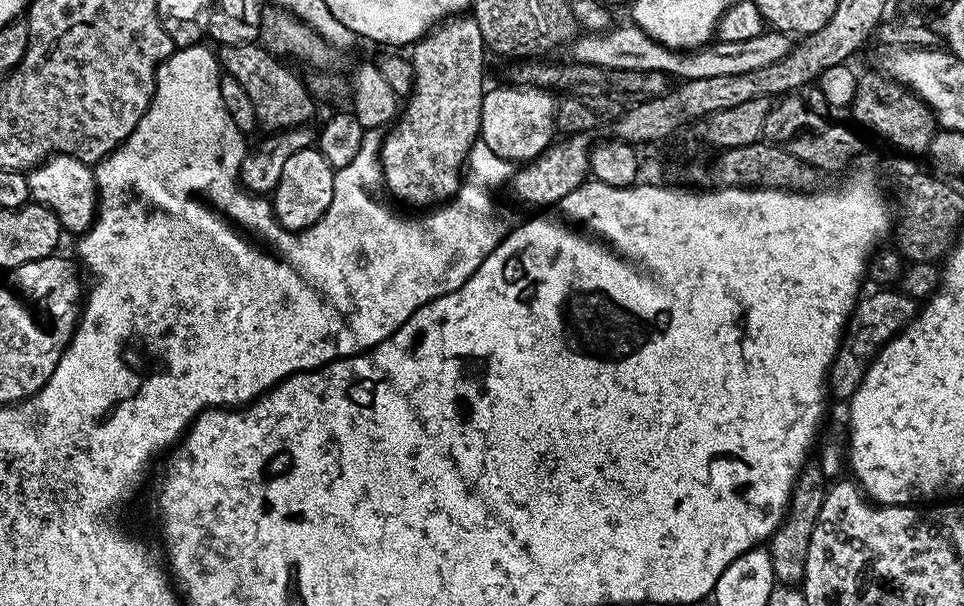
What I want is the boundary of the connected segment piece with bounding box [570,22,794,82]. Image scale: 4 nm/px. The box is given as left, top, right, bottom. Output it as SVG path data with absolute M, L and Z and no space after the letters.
M625 22L621 28L609 27L603 32L580 34L571 41L571 59L578 64L589 64L599 68L617 68L623 72L630 70L658 70L670 78L683 82L686 80L705 80L706 78L722 78L734 74L750 74L750 70L762 70L762 66L770 66L770 62L778 62L786 58L786 54L794 47L794 40L789 33L765 30L758 38L746 38L746 42L726 42L716 40L695 50L677 50L659 44L643 30L631 22Z

